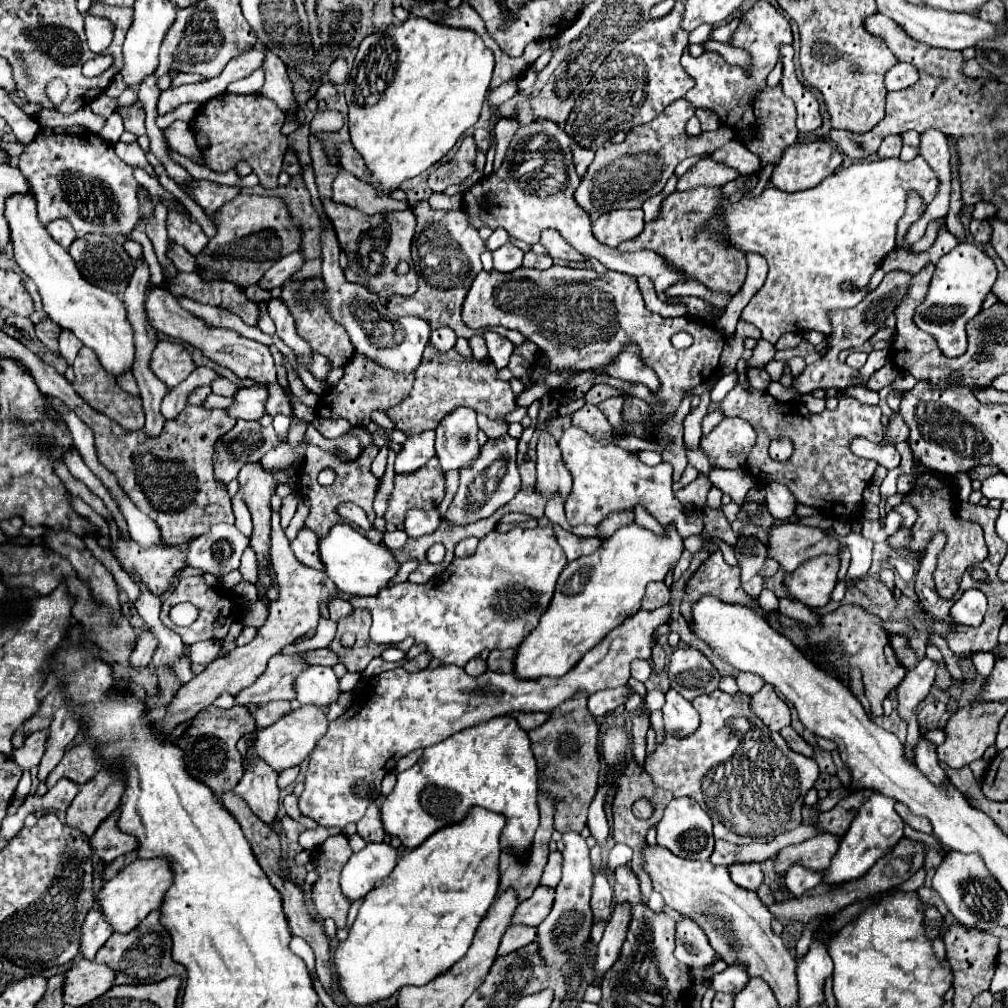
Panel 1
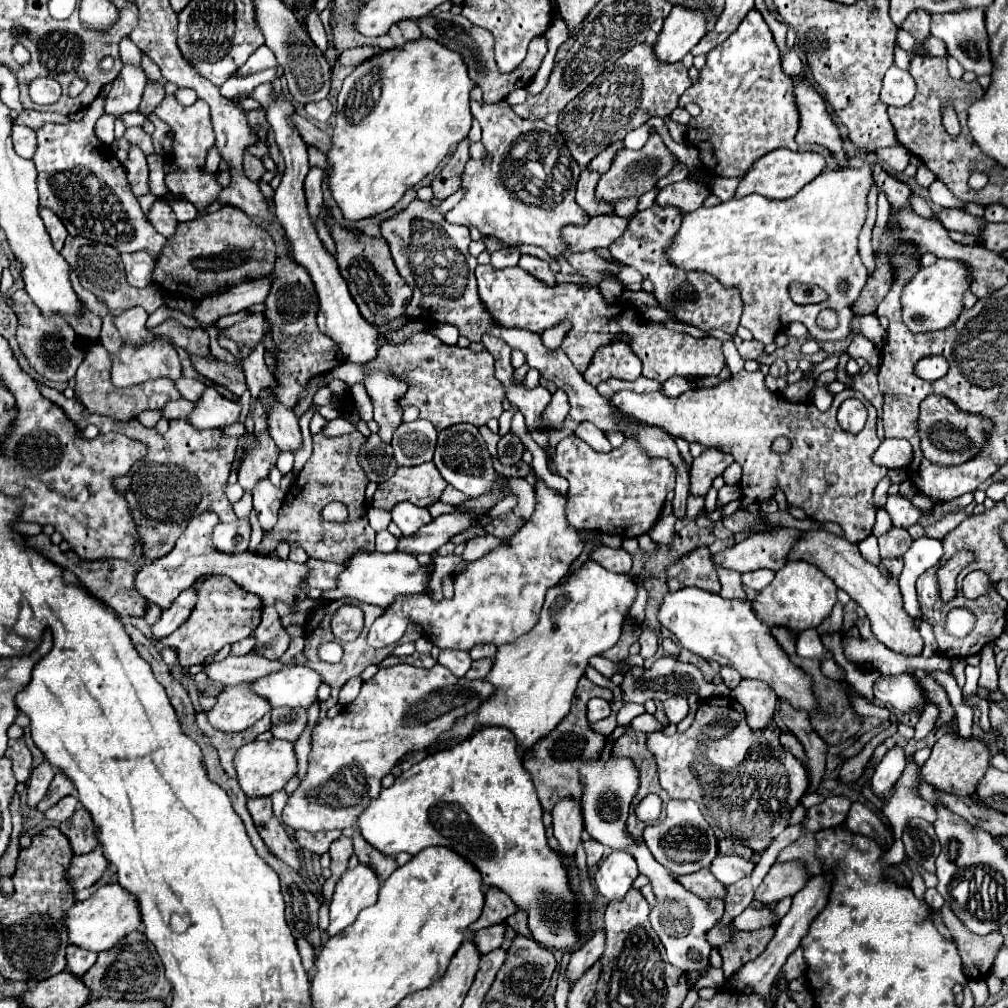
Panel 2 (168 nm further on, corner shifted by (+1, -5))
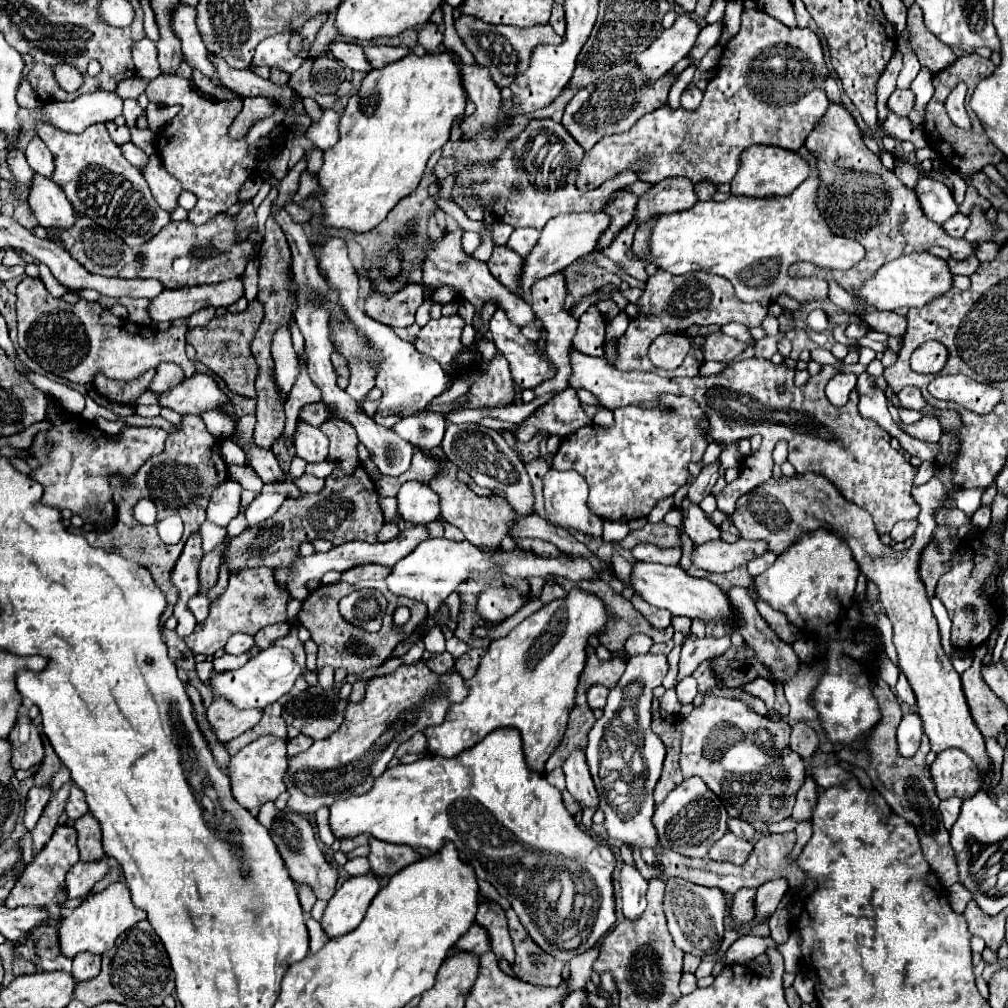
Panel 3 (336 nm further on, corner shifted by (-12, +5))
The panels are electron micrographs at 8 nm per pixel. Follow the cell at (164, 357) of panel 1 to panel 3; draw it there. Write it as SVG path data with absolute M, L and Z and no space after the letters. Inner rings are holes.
M26 276L18 286L16 286L16 316L18 316L18 344L24 348L24 352L38 362L46 372L62 376L74 384L90 384L98 374L104 374L106 378L112 380L134 380L140 374L144 374L148 368L156 368L160 362L176 362L184 374L190 378L196 370L194 364L186 356L186 330L188 322L186 320L176 320L168 330L152 330L140 324L130 324L124 318L110 316L108 310L98 308L98 302L88 302L88 300L78 300L76 304L68 304L62 298L52 298L48 290L44 288L40 278L30 278Z

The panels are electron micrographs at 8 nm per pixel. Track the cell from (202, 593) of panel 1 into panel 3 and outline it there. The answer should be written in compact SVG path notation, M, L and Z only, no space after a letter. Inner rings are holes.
M262 566L262 568L230 574L230 584L228 584L226 592L212 604L206 622L202 622L194 628L194 632L186 638L186 644L194 654L212 656L236 632L246 632L246 634L254 636L264 626L286 622L286 602L288 602L288 592L282 592L276 586L274 574L270 568Z

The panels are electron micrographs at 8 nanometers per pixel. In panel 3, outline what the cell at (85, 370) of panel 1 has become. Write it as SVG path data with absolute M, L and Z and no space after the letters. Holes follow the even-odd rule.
M154 370L150 372L144 372L140 378L136 380L130 380L130 382L116 382L116 380L110 380L106 376L96 376L94 380L94 388L106 396L108 400L116 402L116 404L134 404L134 400L146 392L150 380L154 376Z

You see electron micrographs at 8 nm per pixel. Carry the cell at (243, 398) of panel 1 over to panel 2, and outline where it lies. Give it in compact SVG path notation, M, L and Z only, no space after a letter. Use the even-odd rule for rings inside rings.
M209 386L199 398L199 402L195 404L195 410L189 416L189 422L199 430L225 428L235 424L239 414L241 414L241 404L237 400L229 400L221 396L213 386Z

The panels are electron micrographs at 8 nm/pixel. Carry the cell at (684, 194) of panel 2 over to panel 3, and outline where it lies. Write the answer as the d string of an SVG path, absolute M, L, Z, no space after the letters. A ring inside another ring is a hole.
M664 178L642 194L636 206L636 224L648 222L652 216L682 212L698 202L694 184L686 178Z

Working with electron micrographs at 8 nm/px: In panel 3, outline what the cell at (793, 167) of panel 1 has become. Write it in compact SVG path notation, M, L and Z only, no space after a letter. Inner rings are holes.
M750 146L742 152L740 168L730 182L730 192L734 196L750 196L750 198L766 198L766 196L788 196L798 188L810 174L810 166L790 150L782 150L778 146Z

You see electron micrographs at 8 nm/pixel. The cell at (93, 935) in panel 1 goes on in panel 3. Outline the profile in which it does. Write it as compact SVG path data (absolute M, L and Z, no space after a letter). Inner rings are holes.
M82 952L72 962L72 976L74 976L76 982L92 980L92 978L98 976L98 972L100 972L100 956Z

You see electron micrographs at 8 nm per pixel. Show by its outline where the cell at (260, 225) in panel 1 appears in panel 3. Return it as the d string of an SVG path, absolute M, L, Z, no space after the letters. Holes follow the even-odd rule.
M224 214L210 218L202 226L194 226L190 222L170 222L152 240L138 248L138 256L144 262L142 270L138 272L138 278L158 278L164 288L218 284L230 278L240 278L250 260L258 234L250 234L250 240L246 242L236 242L234 238L234 220ZM180 258L186 260L186 268L182 272L176 272L174 262Z

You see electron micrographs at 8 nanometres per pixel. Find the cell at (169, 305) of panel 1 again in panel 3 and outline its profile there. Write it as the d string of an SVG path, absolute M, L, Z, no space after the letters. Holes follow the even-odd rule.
M300 422L296 428L296 456L304 458L306 462L324 462L328 458L328 440L320 432L306 422Z

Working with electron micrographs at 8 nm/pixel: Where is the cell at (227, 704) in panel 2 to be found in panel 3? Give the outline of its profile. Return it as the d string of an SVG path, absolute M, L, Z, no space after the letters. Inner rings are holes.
M214 700L206 708L206 722L220 744L226 744L242 732L254 728L262 718L262 710L238 710L228 700Z

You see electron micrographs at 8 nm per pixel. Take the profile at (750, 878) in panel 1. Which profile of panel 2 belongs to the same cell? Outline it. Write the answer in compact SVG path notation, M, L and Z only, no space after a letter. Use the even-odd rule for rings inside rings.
M717 856L711 862L711 870L715 874L715 878L719 882L723 882L725 886L731 886L735 882L739 882L745 876L751 876L755 868L753 860L745 860L741 856Z

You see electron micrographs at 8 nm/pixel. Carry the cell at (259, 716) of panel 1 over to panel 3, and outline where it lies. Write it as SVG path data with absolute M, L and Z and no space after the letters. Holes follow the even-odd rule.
M320 686L290 698L282 708L282 718L288 726L298 728L312 740L324 740L334 734L346 714L348 700L342 700L334 690L322 690Z

